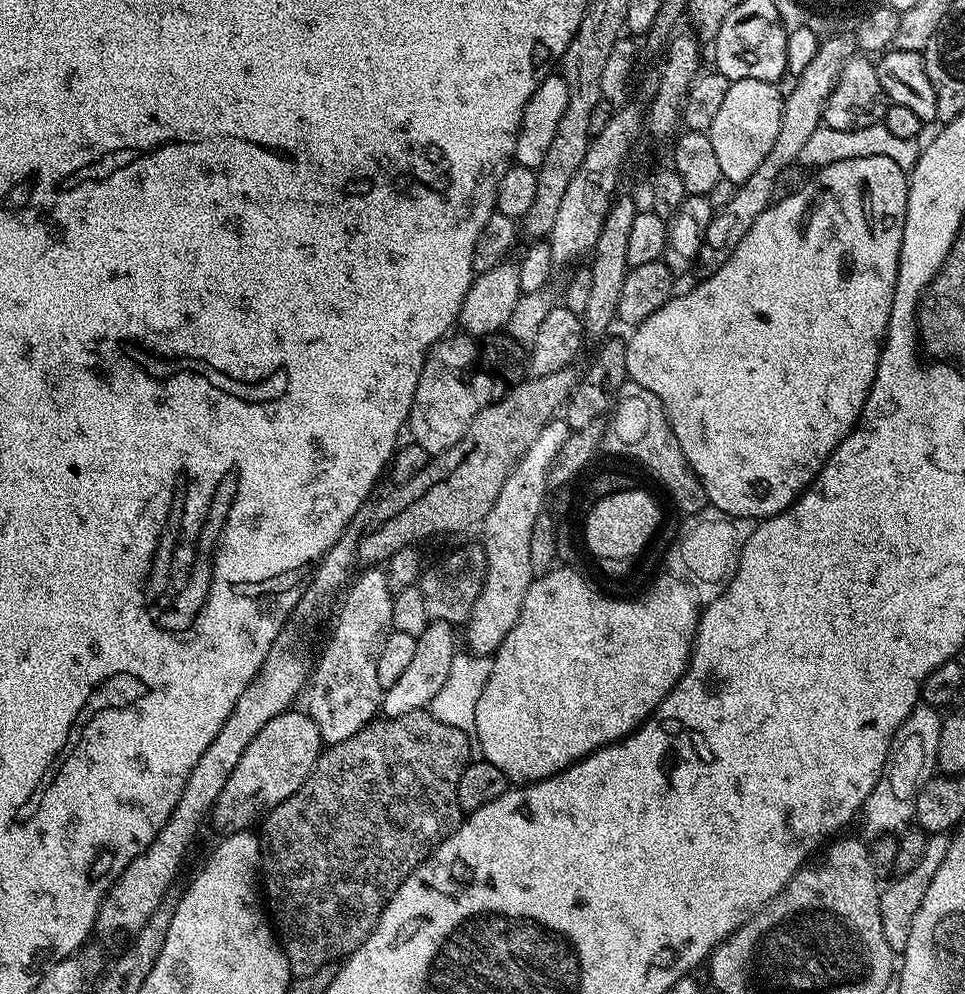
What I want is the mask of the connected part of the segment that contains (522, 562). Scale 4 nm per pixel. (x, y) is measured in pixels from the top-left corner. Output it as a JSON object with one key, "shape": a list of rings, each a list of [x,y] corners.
{"shape":[[[554,418],[542,426],[538,438],[530,442],[530,450],[526,450],[526,454],[506,478],[498,493],[498,502],[494,502],[490,514],[486,514],[482,525],[482,543],[488,569],[478,594],[478,602],[474,602],[474,610],[466,625],[467,647],[478,656],[499,653],[506,634],[514,622],[518,622],[526,590],[534,579],[530,566],[530,526],[534,526],[534,518],[538,518],[545,507],[544,492],[549,491],[548,471],[554,458],[558,458],[558,450],[562,450],[562,442],[566,442],[569,431],[568,421],[563,418]]]}

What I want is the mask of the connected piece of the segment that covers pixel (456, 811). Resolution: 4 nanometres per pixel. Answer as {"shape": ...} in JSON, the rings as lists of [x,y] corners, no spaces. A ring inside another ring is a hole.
{"shape":[[[421,710],[390,716],[387,718],[373,719],[358,734],[346,738],[337,744],[329,744],[321,751],[316,759],[316,765],[310,770],[306,782],[286,798],[274,810],[270,810],[262,821],[259,829],[260,837],[260,863],[262,865],[262,892],[266,897],[266,908],[274,921],[275,931],[282,941],[284,953],[288,956],[288,965],[293,977],[314,974],[327,964],[335,964],[343,961],[376,928],[378,918],[384,907],[390,902],[390,898],[402,886],[404,879],[422,863],[430,853],[441,844],[459,826],[462,813],[458,806],[458,778],[462,778],[462,770],[470,763],[468,756],[468,744],[470,738],[462,734],[462,730],[454,730],[454,726],[446,726],[438,722],[438,718],[432,716],[431,711]]]}

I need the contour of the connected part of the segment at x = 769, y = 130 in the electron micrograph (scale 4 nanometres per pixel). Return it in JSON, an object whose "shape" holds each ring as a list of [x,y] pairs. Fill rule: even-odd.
{"shape":[[[742,78],[732,81],[730,90],[726,90],[726,99],[718,109],[718,115],[708,131],[710,142],[714,142],[714,151],[718,157],[718,166],[722,166],[725,180],[741,184],[762,166],[762,158],[770,154],[774,138],[778,138],[778,126],[782,122],[784,99],[777,85],[762,82],[758,78]]]}

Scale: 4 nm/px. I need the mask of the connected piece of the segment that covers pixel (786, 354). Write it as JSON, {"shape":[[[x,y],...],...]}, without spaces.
{"shape":[[[868,157],[868,158],[846,158],[845,161],[834,162],[832,165],[826,165],[819,170],[813,171],[805,179],[804,184],[794,194],[790,194],[784,200],[776,200],[768,205],[762,214],[758,214],[758,222],[746,230],[746,238],[738,242],[734,254],[726,258],[726,262],[717,272],[709,272],[703,277],[701,284],[693,286],[689,292],[673,295],[672,299],[662,306],[662,310],[654,310],[646,322],[635,325],[631,329],[632,337],[627,337],[628,346],[628,380],[631,383],[642,386],[650,390],[650,394],[658,394],[662,406],[668,415],[670,426],[674,430],[674,438],[678,438],[678,446],[682,446],[682,454],[686,454],[686,462],[694,470],[694,474],[702,482],[702,486],[708,495],[709,505],[714,506],[717,512],[728,512],[732,516],[747,516],[749,518],[767,518],[777,516],[780,512],[792,505],[800,497],[801,492],[807,489],[808,485],[816,479],[819,472],[824,469],[825,462],[832,455],[833,450],[849,436],[856,423],[860,421],[862,410],[866,406],[866,398],[872,389],[872,383],[876,377],[876,364],[880,361],[880,350],[884,346],[884,337],[888,335],[888,323],[892,313],[892,303],[894,302],[894,290],[896,289],[896,279],[898,278],[898,266],[900,265],[900,247],[904,237],[904,223],[906,222],[906,210],[908,209],[908,182],[909,177],[906,172],[899,168],[898,164],[886,157]]]}

